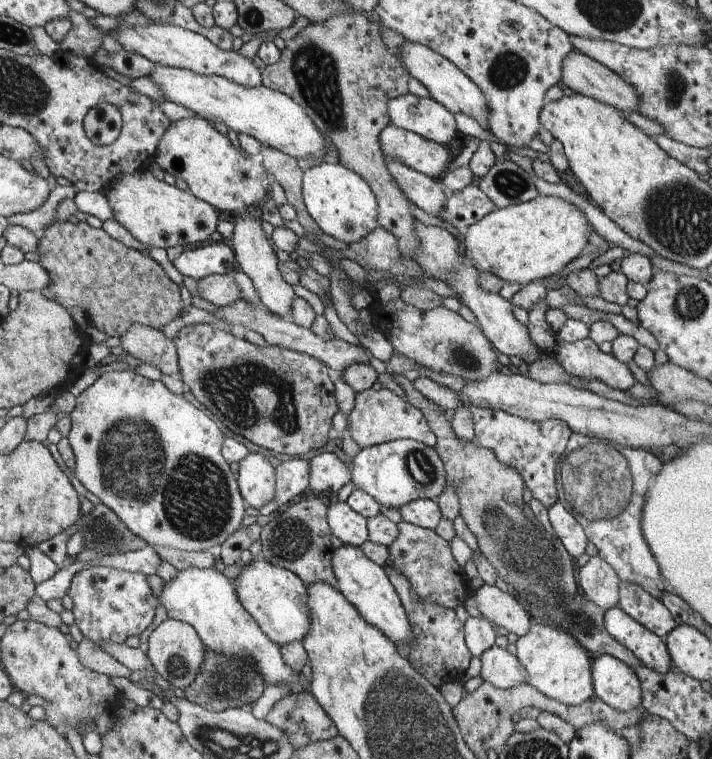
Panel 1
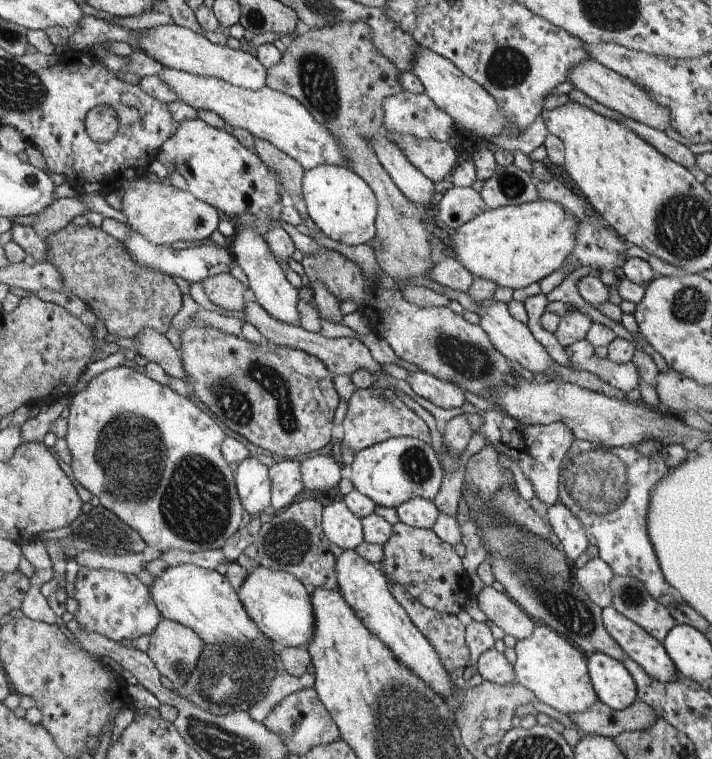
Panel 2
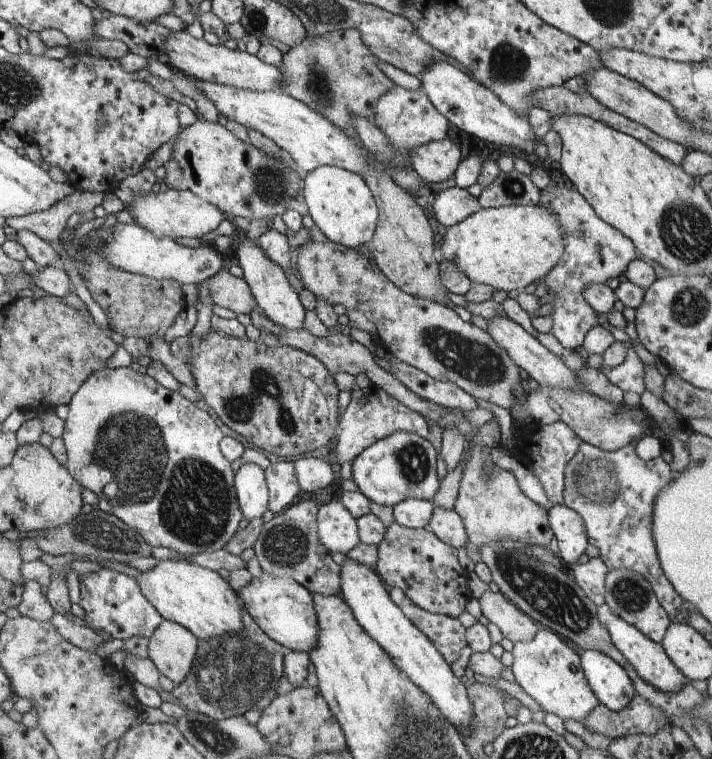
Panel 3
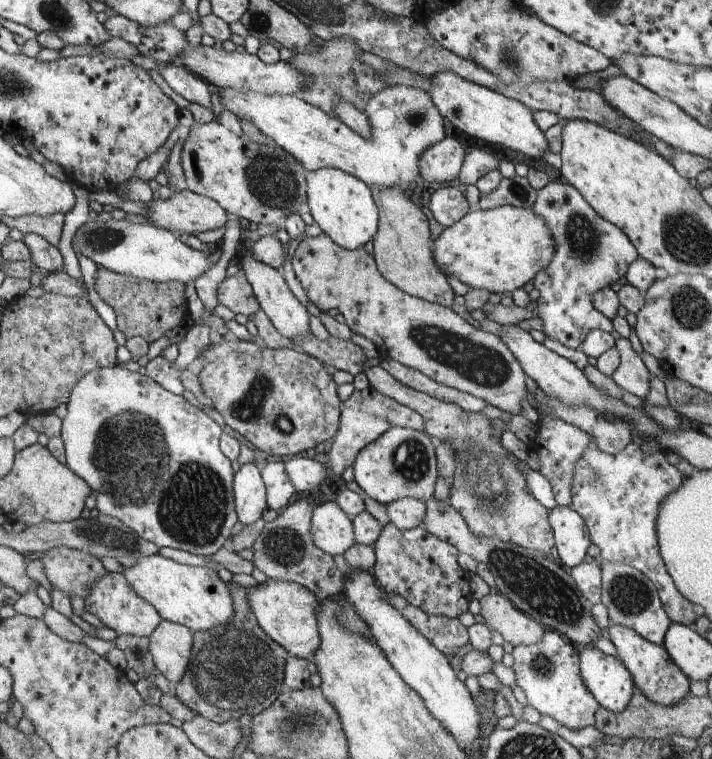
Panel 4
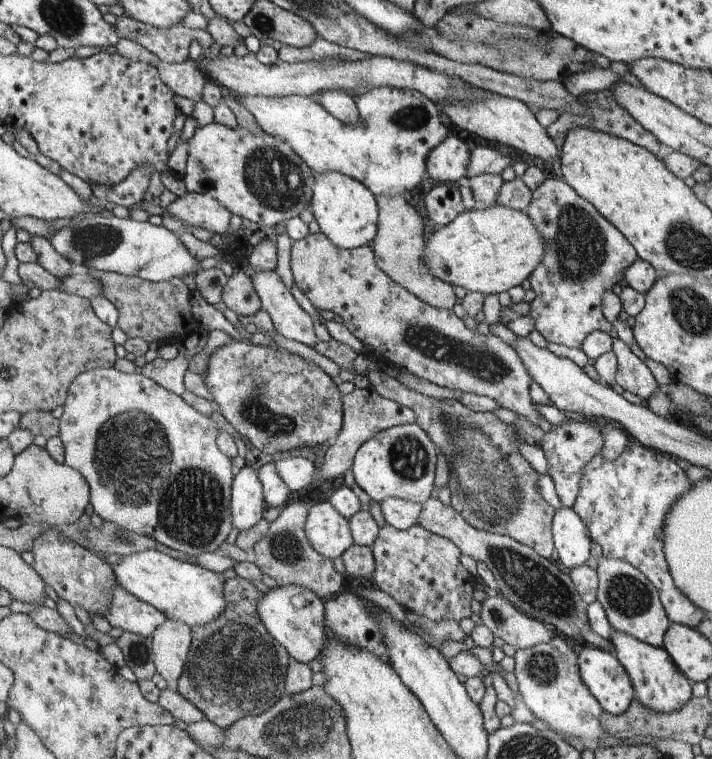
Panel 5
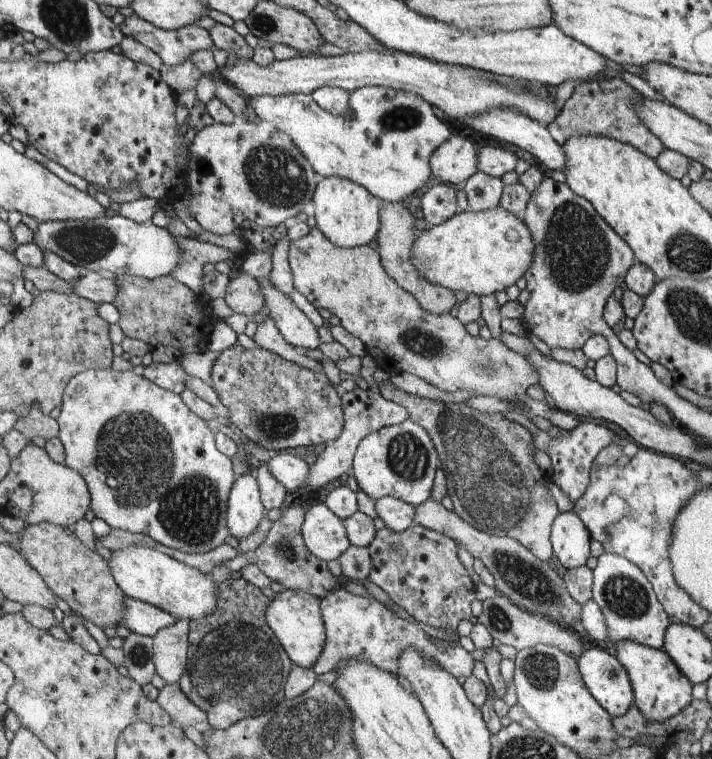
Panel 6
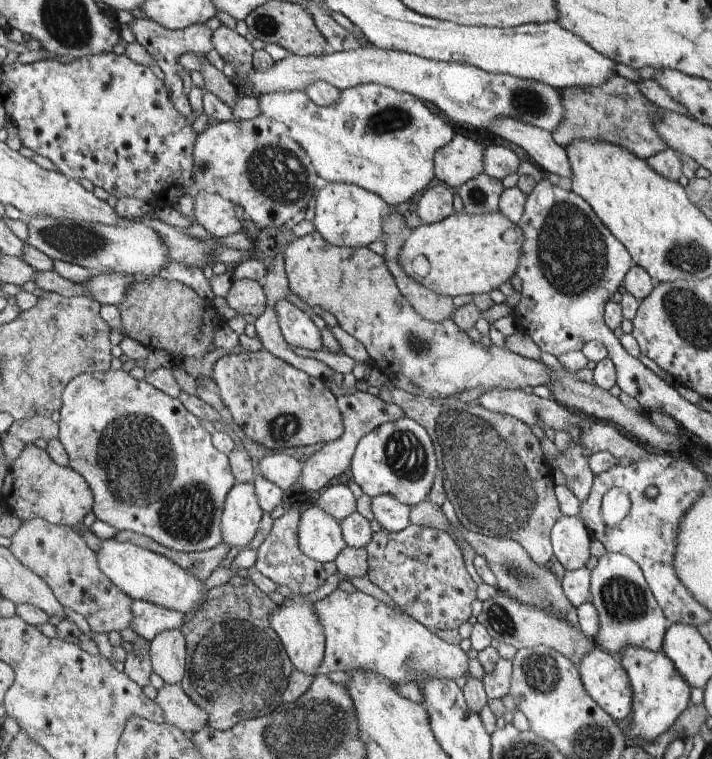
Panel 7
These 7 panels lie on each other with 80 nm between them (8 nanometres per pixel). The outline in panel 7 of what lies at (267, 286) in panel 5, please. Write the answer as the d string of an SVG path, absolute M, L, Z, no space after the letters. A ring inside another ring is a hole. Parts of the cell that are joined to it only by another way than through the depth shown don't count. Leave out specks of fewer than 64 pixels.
M281 298L275 306L278 324L283 337L290 346L306 350L322 350L323 333L307 313L298 309L288 299Z

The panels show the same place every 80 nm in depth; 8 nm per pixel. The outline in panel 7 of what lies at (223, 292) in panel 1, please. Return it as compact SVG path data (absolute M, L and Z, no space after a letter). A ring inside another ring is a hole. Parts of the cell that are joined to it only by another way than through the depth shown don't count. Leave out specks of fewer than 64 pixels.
M250 279L234 280L226 300L238 315L252 314L259 317L268 307L264 284Z

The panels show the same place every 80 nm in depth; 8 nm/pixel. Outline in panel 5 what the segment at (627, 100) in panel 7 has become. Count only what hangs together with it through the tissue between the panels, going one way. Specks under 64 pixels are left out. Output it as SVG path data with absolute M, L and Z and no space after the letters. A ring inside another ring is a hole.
M612 87L604 89L597 93L587 93L584 96L580 96L581 101L584 101L589 108L582 115L574 115L570 112L566 112L563 115L558 116L554 123L546 125L547 133L556 146L560 149L565 141L566 132L568 132L572 126L574 127L590 127L602 132L613 134L614 136L629 140L647 151L653 152L656 156L658 150L660 150L661 142L651 133L648 132L639 122L636 122L627 110L624 110L613 97Z

